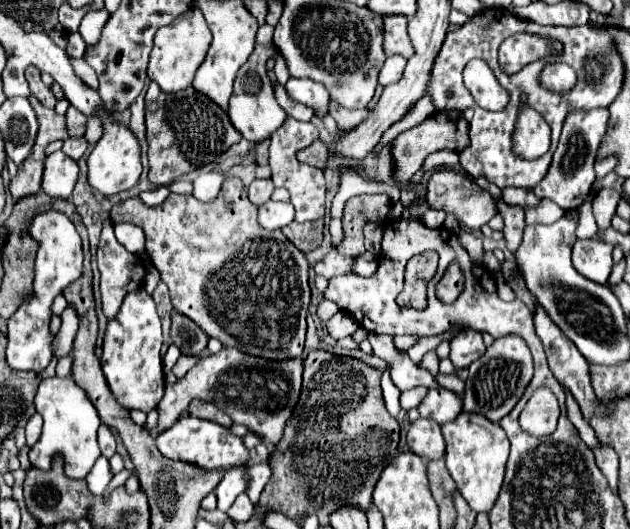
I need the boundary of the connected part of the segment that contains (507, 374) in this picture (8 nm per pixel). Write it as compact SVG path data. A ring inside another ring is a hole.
M516 335L500 337L496 339L486 353L476 359L468 367L470 375L466 379L466 391L464 391L464 411L468 413L480 413L488 417L492 423L498 423L506 413L514 409L518 399L522 397L526 385L532 379L532 355L524 339Z

